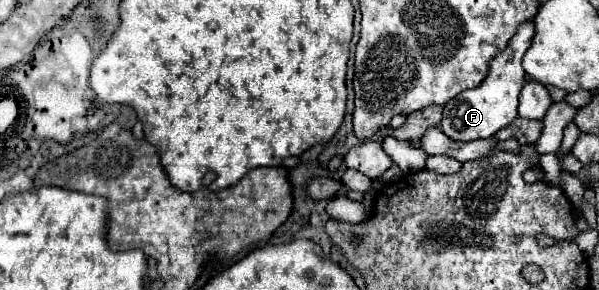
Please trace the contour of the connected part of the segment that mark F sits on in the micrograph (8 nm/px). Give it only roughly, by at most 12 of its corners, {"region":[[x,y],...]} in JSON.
{"region":[[533,21],[479,87],[447,101],[441,129],[489,139],[517,117]]}

